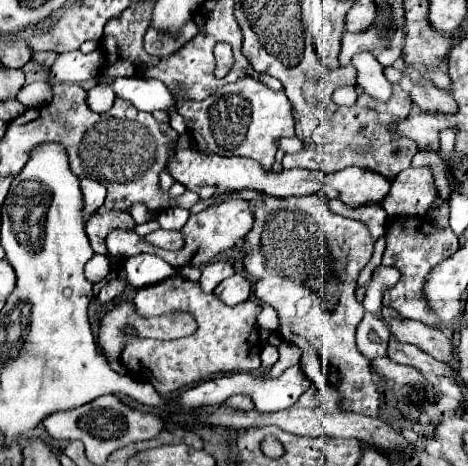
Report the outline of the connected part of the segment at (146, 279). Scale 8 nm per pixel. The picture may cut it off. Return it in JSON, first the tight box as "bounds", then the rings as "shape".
{"bounds":[124,255,176,289],"shape":[[[136,255],[130,257],[124,263],[126,269],[126,279],[132,287],[142,289],[142,287],[150,287],[156,285],[168,277],[172,277],[176,271],[172,265],[168,265],[164,259],[160,259],[158,255]]]}

